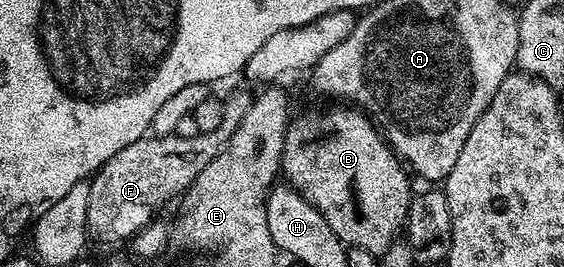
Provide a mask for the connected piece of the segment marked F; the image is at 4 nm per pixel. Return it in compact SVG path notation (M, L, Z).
M236 92L232 97L227 97L224 109L226 118L217 132L199 132L194 138L182 138L178 135L161 136L159 138L145 138L138 142L130 142L126 150L118 150L110 162L100 167L99 172L91 179L90 207L86 214L88 234L93 241L101 240L104 244L120 244L123 240L131 241L146 225L153 223L156 216L176 195L187 193L192 183L214 162L214 158L224 147L224 143L232 137L232 132L242 122L246 110L252 105L253 97L244 92Z

